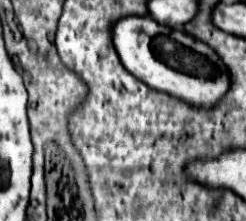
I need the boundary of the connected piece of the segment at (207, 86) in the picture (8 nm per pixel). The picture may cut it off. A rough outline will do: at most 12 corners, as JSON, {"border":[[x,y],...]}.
{"border":[[150,16],[112,30],[138,80],[194,108],[230,90],[222,58]]}

